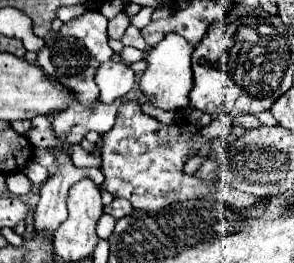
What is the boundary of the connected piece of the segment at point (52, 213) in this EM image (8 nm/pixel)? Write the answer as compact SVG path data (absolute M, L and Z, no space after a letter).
M52 148L56 154L56 160L60 162L58 172L40 188L40 202L34 210L34 232L42 238L50 240L54 238L58 226L66 218L66 198L68 190L74 182L80 178L90 178L98 186L104 182L104 175L98 168L76 168L70 164L70 156L58 148Z

